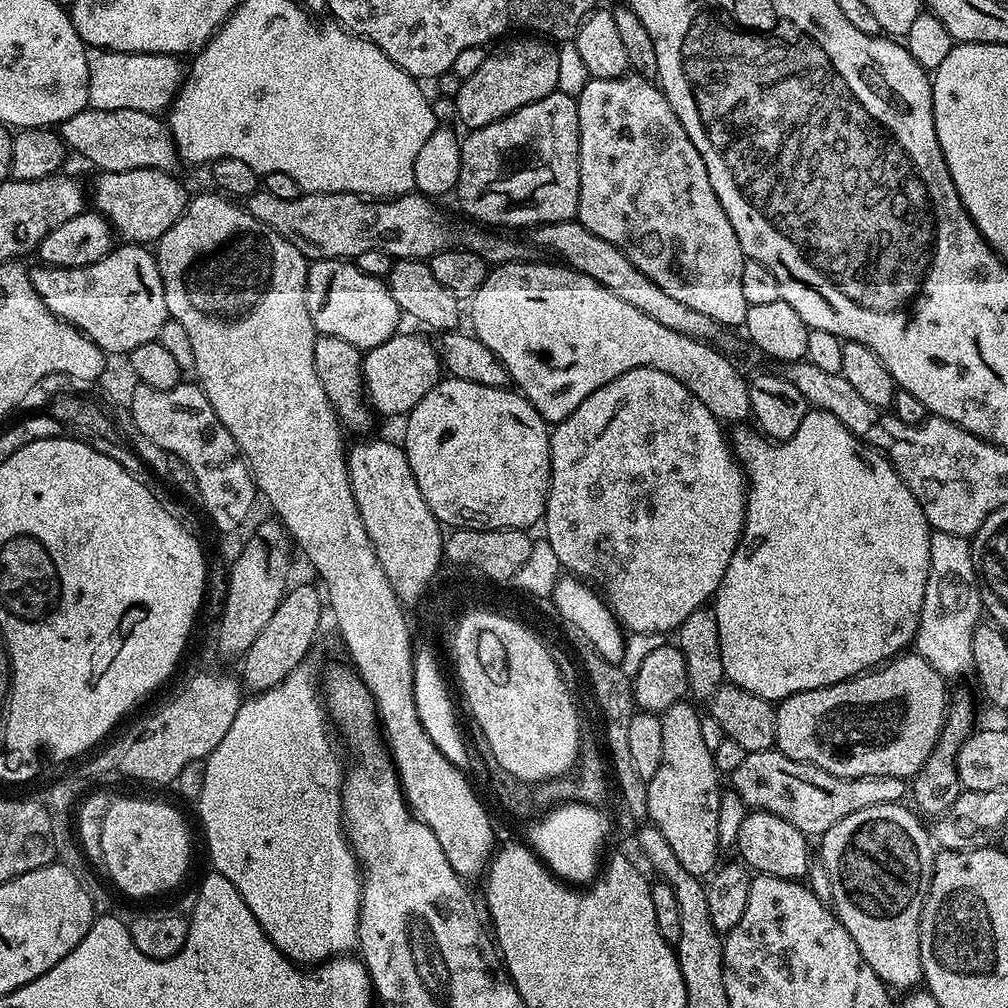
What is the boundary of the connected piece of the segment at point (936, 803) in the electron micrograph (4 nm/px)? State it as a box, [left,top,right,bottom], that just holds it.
[910,691,976,818]

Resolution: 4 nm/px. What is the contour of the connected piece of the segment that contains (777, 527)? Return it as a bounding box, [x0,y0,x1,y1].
[714,410,931,702]

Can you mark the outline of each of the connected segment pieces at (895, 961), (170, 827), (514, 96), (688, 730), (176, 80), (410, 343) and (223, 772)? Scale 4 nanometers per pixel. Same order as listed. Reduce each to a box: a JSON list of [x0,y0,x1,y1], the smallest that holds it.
[[819,803,934,990],[102,800,188,896],[454,38,559,129],[647,704,722,878],[87,47,181,113],[362,334,442,416],[198,664,362,966]]

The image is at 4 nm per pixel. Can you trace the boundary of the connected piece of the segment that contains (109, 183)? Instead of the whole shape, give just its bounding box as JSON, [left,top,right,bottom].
[95,168,190,245]

